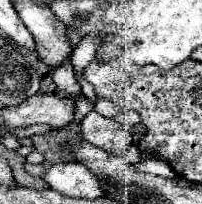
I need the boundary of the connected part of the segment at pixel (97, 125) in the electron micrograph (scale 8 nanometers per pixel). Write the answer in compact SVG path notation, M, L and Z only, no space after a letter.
M88 112L80 124L80 134L86 142L112 152L120 154L132 144L132 134L124 130L118 122L100 116L98 112Z

